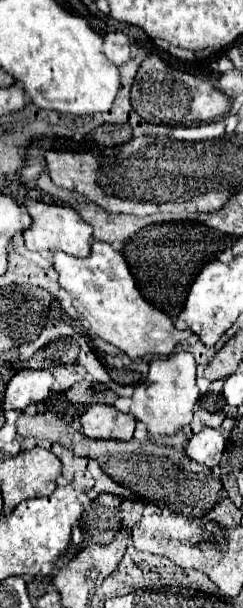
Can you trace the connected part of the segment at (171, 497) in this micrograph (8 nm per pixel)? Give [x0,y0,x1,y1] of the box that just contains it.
[30,414,224,516]

